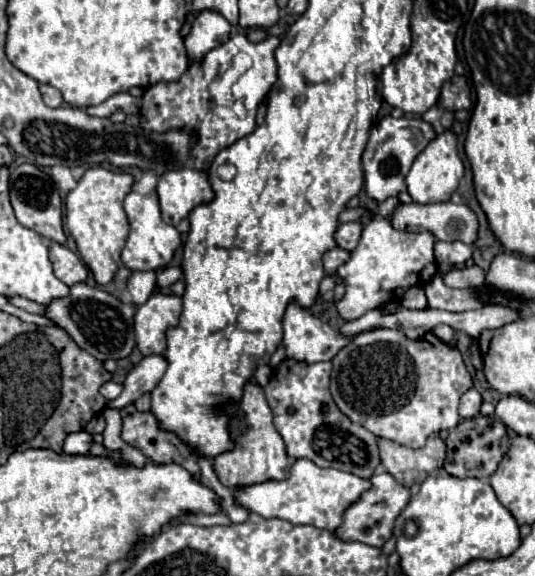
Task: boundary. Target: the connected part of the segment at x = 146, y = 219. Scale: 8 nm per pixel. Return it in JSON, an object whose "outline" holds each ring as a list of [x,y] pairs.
{"outline":[[[129,192],[125,202],[125,212],[129,216],[129,224],[131,224],[131,232],[127,236],[127,244],[121,252],[121,260],[129,270],[157,270],[157,268],[165,268],[175,250],[181,246],[181,236],[177,232],[175,226],[169,226],[163,222],[161,218],[161,210],[159,210],[159,202],[157,202],[157,192],[151,194],[137,194],[137,192]]]}

